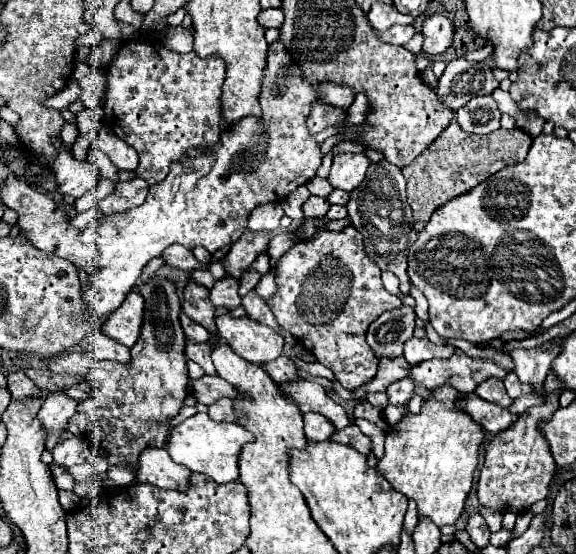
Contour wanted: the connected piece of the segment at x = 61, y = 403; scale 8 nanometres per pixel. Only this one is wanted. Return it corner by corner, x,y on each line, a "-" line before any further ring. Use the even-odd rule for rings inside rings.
51,393
43,399
43,405
39,409
39,421
43,425
43,431
47,435
47,449
53,449
55,443
61,441
61,435
67,431
69,417
77,413
77,401
69,399
63,393

